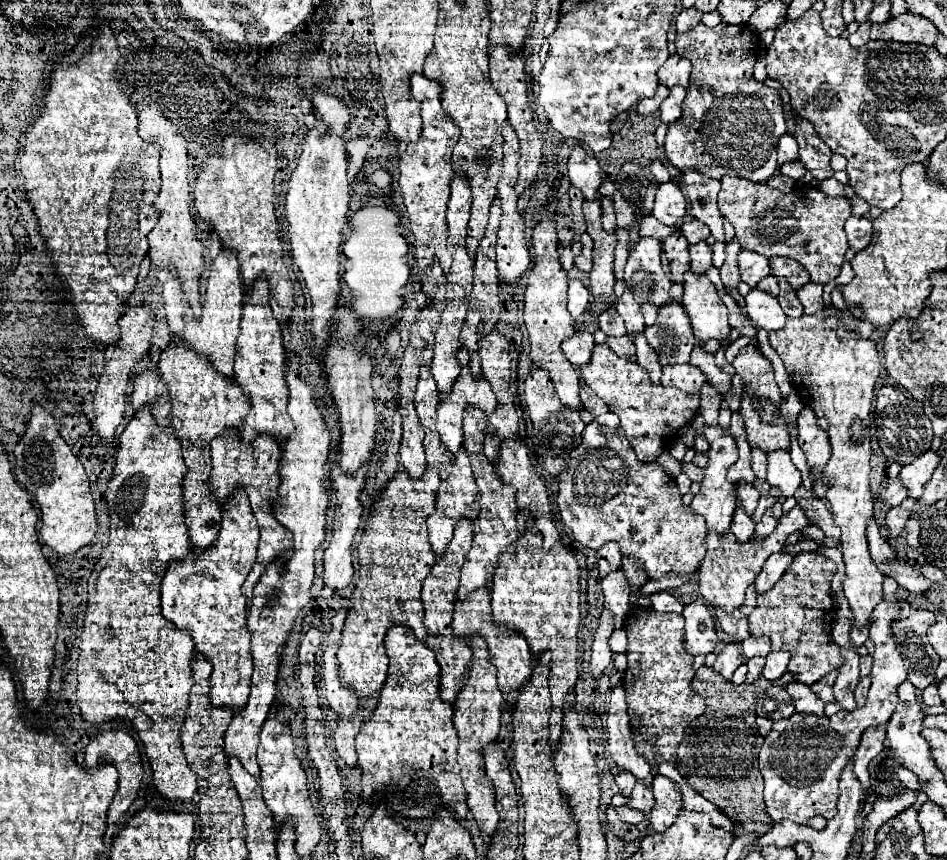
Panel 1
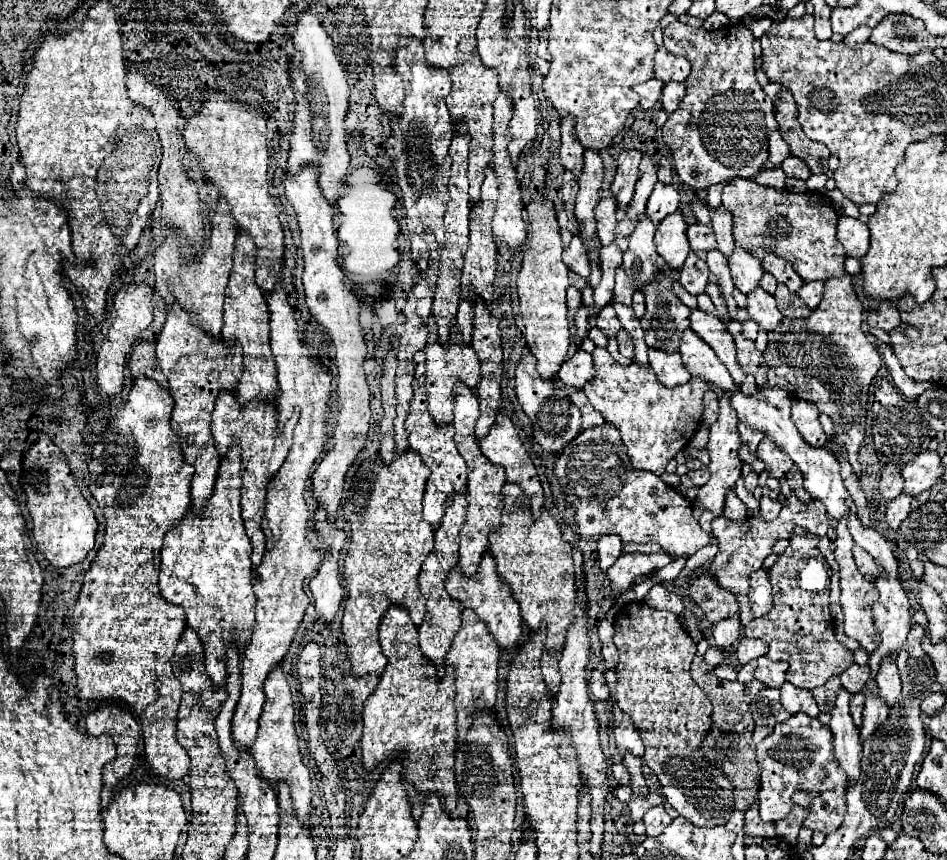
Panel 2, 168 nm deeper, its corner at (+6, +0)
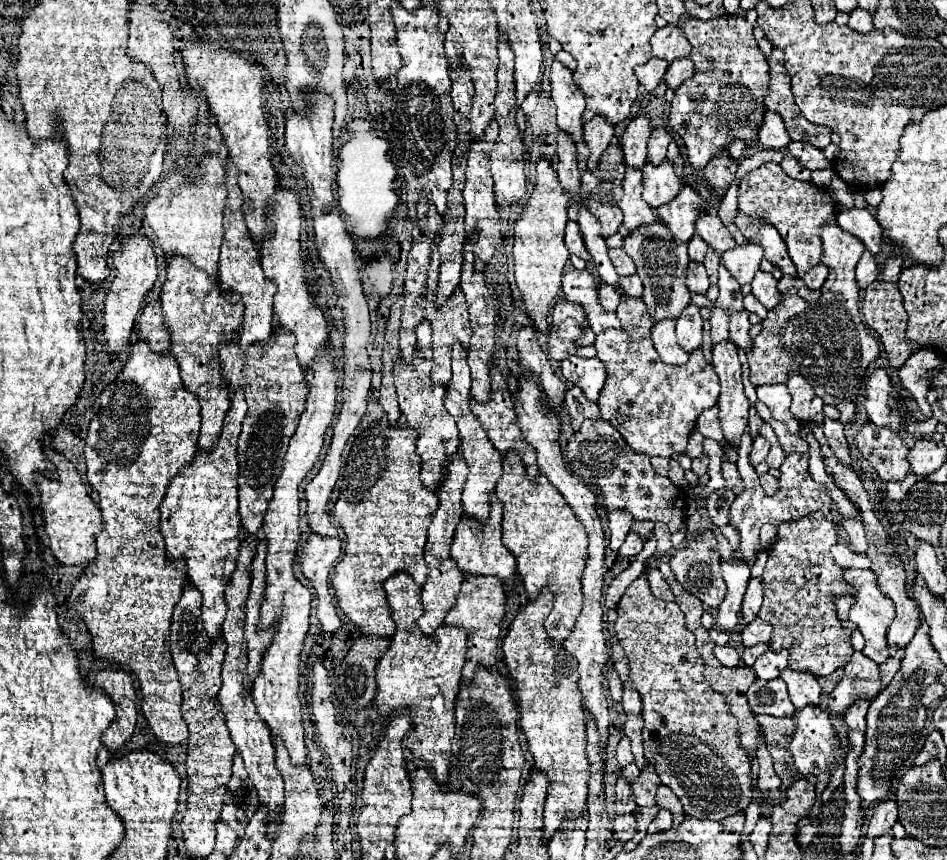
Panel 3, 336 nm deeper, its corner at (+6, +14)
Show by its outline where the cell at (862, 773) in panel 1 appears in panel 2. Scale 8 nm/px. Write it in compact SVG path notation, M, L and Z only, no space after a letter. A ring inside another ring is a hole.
M865 689L865 709L863 709L863 723L859 727L861 743L869 739L889 717L889 707L885 707L883 699L871 699L869 691Z

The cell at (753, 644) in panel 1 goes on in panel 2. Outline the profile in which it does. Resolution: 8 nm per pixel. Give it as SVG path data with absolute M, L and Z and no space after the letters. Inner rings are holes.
M743 637L743 639L739 641L737 651L735 651L735 655L737 655L737 659L739 659L741 665L745 665L745 663L749 663L751 659L757 659L757 657L761 657L761 655L765 655L765 653L767 653L767 643L765 643L765 641L747 639L747 637Z

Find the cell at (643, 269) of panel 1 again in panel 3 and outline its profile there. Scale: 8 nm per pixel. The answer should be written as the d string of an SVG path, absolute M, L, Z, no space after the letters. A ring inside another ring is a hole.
M627 167L625 177L623 177L623 197L619 201L619 207L625 215L623 227L627 231L633 231L641 225L647 225L651 221L657 219L657 213L653 207L649 207L643 199L641 199L641 169L635 167Z

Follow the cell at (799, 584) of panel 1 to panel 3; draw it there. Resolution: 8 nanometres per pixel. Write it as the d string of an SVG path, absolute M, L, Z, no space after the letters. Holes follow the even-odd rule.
M825 513L781 523L777 543L767 549L769 561L761 575L763 607L759 617L773 625L769 647L773 651L787 649L789 667L815 677L831 675L835 669L845 667L853 655L851 631L843 629L833 601L843 595L855 595L853 587L843 581L843 569L831 555L831 545L839 541L837 527Z

